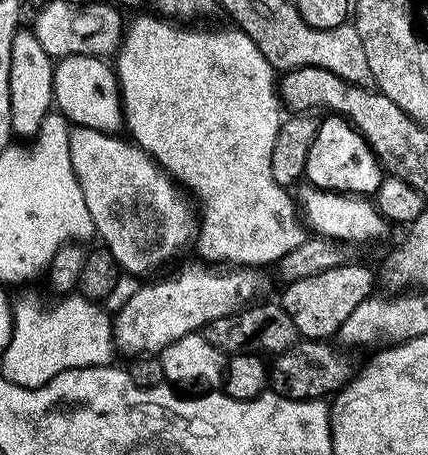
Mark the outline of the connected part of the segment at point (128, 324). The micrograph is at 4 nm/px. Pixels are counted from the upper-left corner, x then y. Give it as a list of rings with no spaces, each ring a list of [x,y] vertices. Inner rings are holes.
[[[207,264],[191,266],[172,278],[151,282],[148,286],[132,289],[129,300],[120,310],[114,311],[114,345],[130,356],[157,356],[173,340],[202,331],[213,320],[221,320],[230,314],[252,305],[259,294],[259,278],[251,268],[218,269]]]

